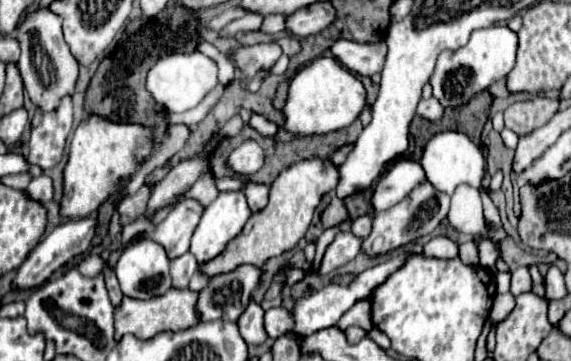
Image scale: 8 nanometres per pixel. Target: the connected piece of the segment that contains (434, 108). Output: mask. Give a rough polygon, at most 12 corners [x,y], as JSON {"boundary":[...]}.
{"boundary":[[435,97],[421,99],[417,115],[439,121],[443,105]]}

